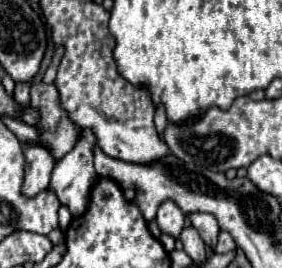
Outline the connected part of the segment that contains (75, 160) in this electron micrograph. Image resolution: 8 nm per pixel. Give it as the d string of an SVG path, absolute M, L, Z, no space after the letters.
M83 130L81 140L75 144L75 148L59 162L55 162L49 182L49 190L55 192L57 200L69 208L73 218L87 210L91 182L97 178L93 168L93 146L95 138Z

